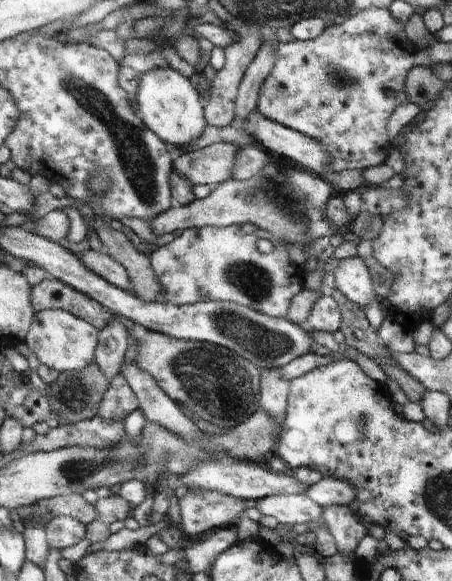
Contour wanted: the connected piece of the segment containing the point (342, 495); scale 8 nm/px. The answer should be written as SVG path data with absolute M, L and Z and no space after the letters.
M323 477L313 483L305 494L311 497L318 505L349 504L356 499L356 486L348 480L332 477Z

